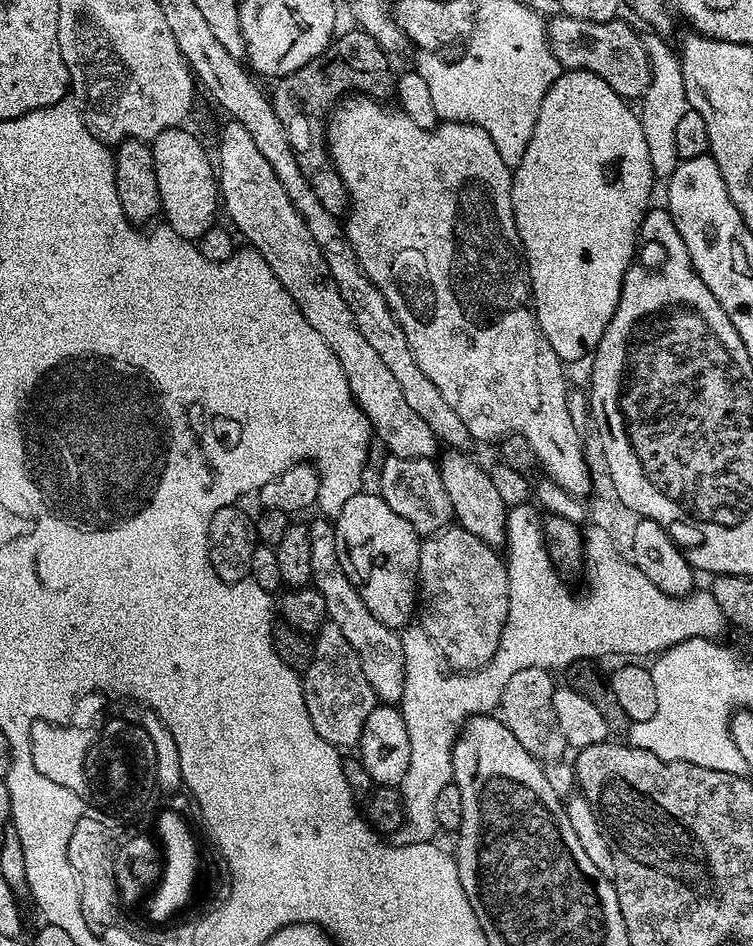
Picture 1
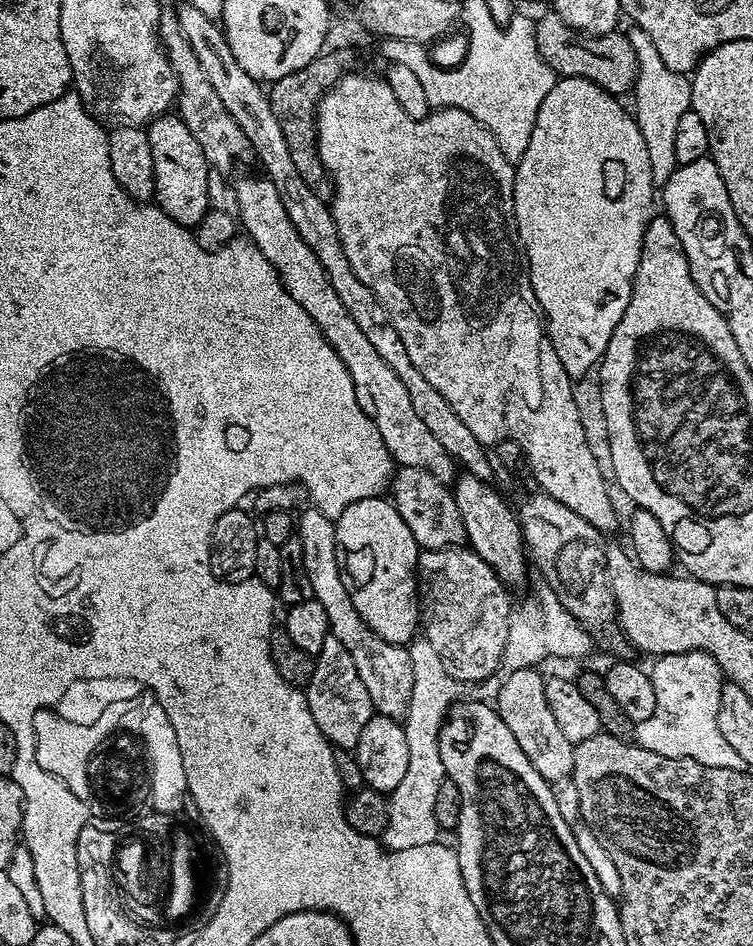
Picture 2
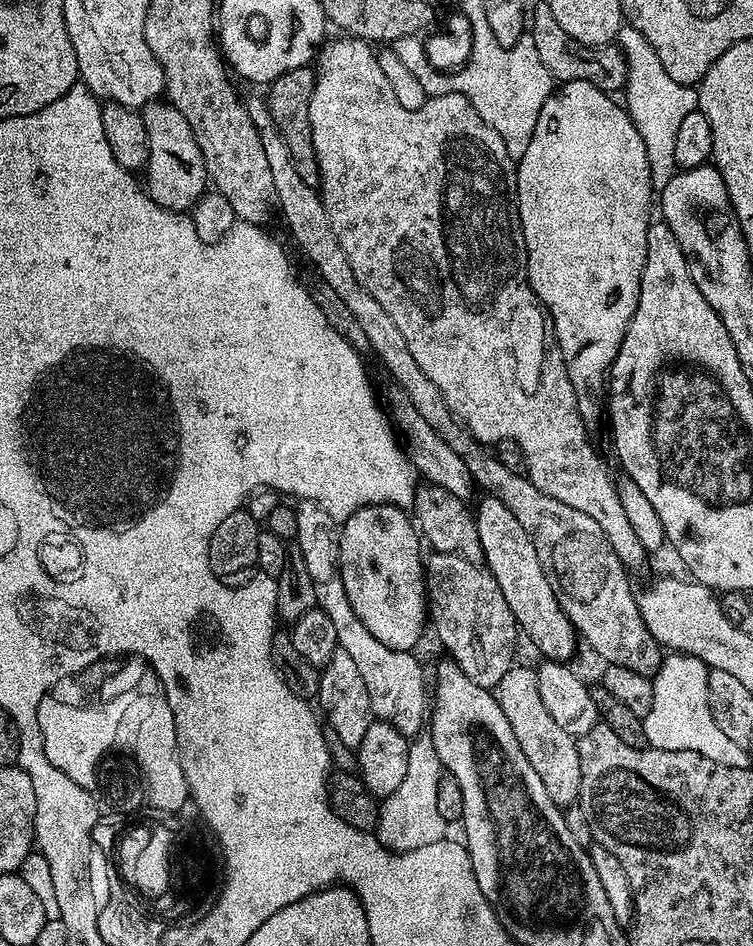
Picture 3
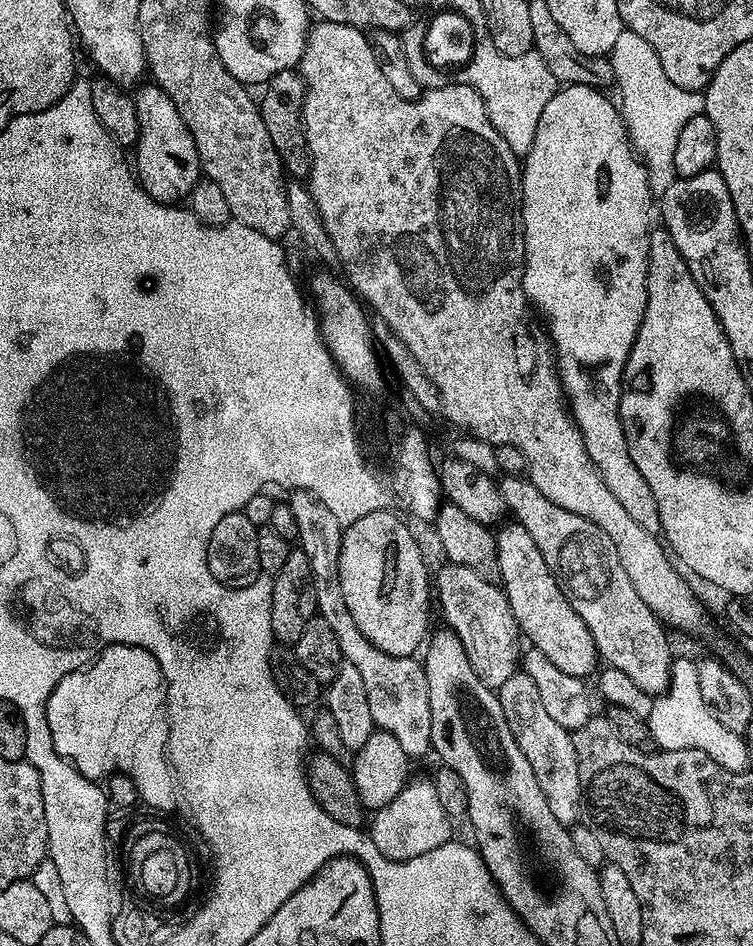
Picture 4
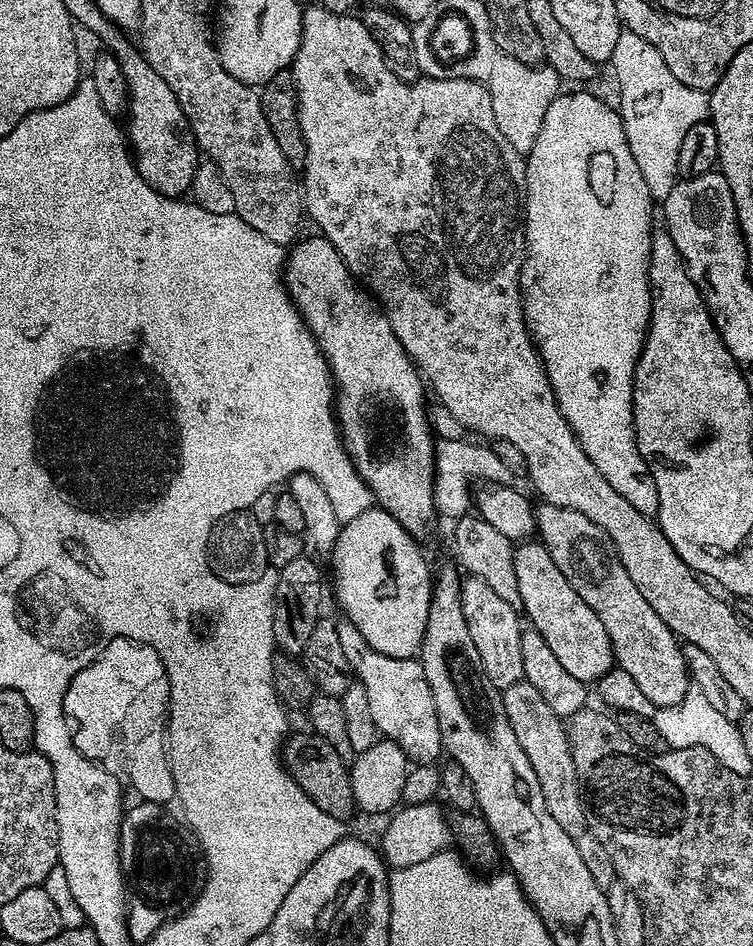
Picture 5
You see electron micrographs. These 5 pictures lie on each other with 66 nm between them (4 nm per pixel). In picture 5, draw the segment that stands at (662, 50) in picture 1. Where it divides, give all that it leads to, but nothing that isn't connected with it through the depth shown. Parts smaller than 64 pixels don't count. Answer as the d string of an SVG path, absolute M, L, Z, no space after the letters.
M627 30L621 31L614 46L611 68L616 75L616 88L620 91L618 111L626 130L630 154L634 154L638 170L642 170L642 178L646 186L650 186L653 201L663 202L678 179L678 150L682 138L686 138L686 130L709 119L709 93L678 82L678 78L670 74L666 62L662 62L662 54L658 54L650 42Z

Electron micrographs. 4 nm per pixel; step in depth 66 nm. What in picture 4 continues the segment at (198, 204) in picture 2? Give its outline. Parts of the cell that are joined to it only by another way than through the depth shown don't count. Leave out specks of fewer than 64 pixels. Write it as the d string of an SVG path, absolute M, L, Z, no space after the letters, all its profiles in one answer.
M148 82L139 91L135 93L135 98L140 139L134 145L134 171L150 198L163 204L179 205L189 199L191 192L202 180L202 169L194 138L186 122L182 122L178 106L170 102L170 94L166 94L166 90L162 90L154 82Z

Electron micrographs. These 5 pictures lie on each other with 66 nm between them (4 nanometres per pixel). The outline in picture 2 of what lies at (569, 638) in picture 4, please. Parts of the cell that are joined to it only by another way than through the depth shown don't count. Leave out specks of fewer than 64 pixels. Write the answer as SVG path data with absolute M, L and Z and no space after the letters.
M472 472L457 475L454 481L454 491L460 517L464 523L464 540L467 547L477 552L498 574L505 585L520 584L530 568L526 559L524 535L520 529L519 515L500 497L500 492L487 480L478 478Z

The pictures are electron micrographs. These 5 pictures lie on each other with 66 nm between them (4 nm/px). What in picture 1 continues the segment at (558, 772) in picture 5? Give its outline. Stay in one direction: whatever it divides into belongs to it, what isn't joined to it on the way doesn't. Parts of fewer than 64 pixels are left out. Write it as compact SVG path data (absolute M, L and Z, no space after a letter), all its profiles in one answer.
M527 668L518 670L518 674L510 674L510 682L500 695L498 709L499 719L522 742L526 751L541 762L559 760L568 748L562 729L558 726L558 717L554 715L554 694L557 685L552 684L553 673L546 668Z

